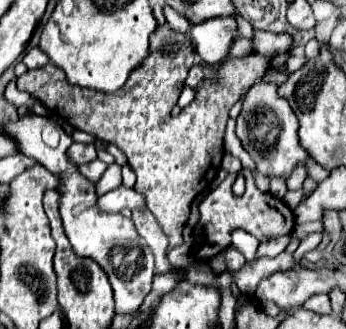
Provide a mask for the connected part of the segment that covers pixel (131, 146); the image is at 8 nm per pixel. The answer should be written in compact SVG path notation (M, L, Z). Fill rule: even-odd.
M161 25L153 35L173 35L173 41L167 37L155 39L151 45L151 55L115 93L99 93L95 89L71 85L69 81L53 81L53 67L57 67L53 63L21 75L17 79L17 89L37 97L47 109L63 115L63 119L67 119L73 127L103 143L113 143L125 153L131 169L137 175L133 189L145 195L147 209L155 215L157 223L167 235L167 251L171 251L171 247L183 243L183 225L193 199L211 185L221 169L223 133L229 109L251 85L261 81L271 57L253 51L241 59L227 59L217 75L223 79L217 83L203 83L193 103L179 115L171 115L187 71L191 65L195 65L193 47L185 35L175 33L169 29L169 25Z

